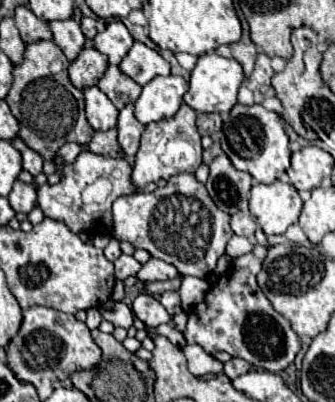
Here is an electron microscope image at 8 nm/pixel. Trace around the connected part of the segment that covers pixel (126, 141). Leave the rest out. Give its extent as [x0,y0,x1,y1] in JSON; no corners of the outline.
[117,104,145,156]

